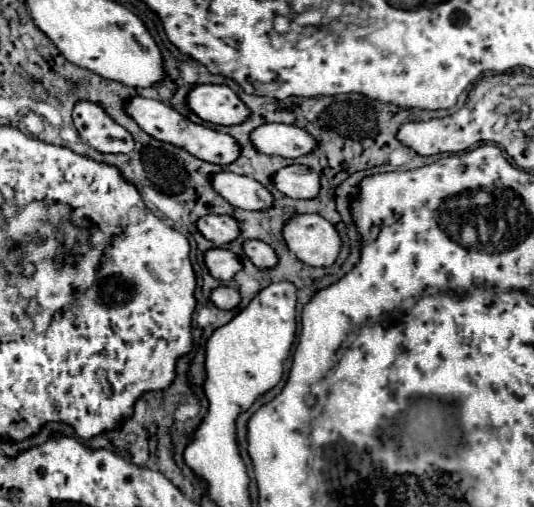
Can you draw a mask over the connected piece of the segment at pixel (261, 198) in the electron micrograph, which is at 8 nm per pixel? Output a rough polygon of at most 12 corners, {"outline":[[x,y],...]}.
{"outline":[[235,172],[211,174],[211,186],[243,210],[271,208],[257,180]]}

